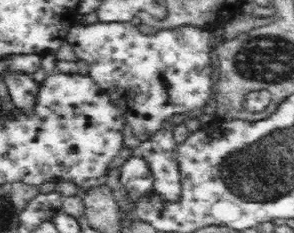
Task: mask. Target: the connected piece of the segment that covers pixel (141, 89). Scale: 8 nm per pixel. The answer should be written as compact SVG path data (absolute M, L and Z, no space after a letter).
M130 22L77 24L67 37L79 59L87 61L89 76L105 91L111 102L124 114L133 134L142 142L163 130L172 131L173 118L185 112L205 110L216 100L219 72L211 58L211 29L181 26L160 30L155 34L143 34Z

